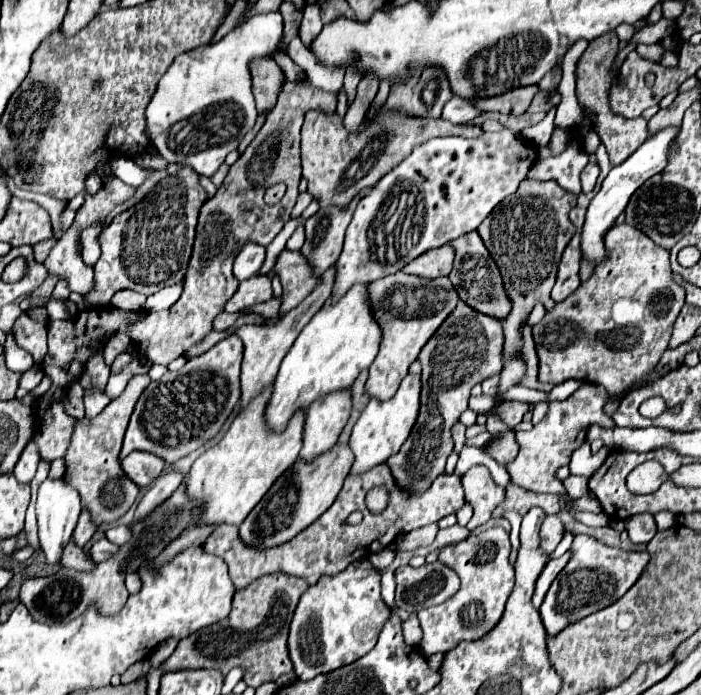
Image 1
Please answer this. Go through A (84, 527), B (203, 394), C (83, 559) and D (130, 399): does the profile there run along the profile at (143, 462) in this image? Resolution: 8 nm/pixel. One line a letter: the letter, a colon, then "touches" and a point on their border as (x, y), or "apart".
A: apart
B: touches (150, 453)
C: apart
D: touches (128, 475)

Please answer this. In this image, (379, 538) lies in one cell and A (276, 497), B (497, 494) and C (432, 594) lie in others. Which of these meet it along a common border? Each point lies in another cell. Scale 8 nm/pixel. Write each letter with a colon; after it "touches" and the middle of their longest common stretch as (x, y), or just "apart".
A: touches (297, 533)
B: touches (463, 493)
C: apart

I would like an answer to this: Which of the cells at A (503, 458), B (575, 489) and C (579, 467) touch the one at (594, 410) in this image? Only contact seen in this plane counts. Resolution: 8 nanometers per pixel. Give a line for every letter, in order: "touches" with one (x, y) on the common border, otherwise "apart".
A: touches (518, 449)
B: touches (564, 487)
C: touches (574, 451)

